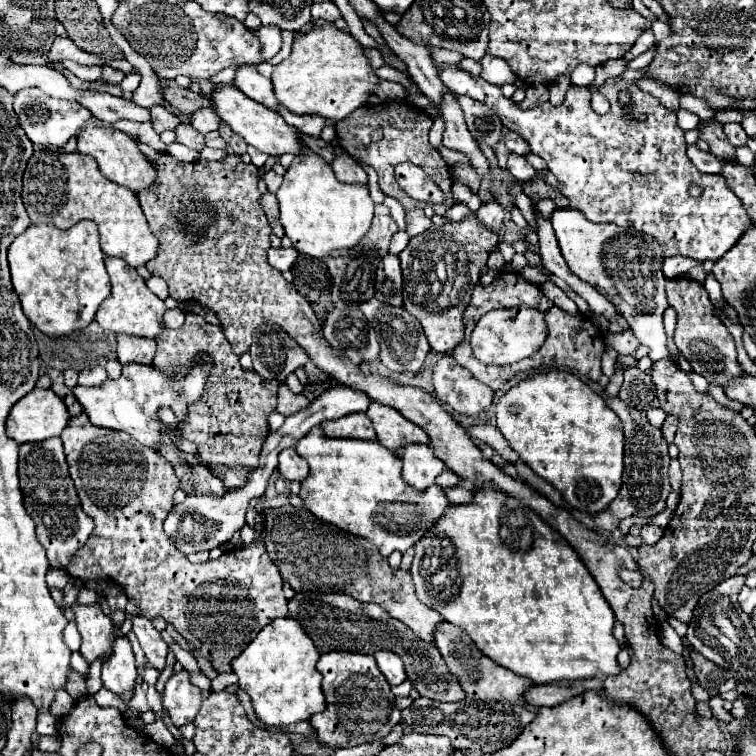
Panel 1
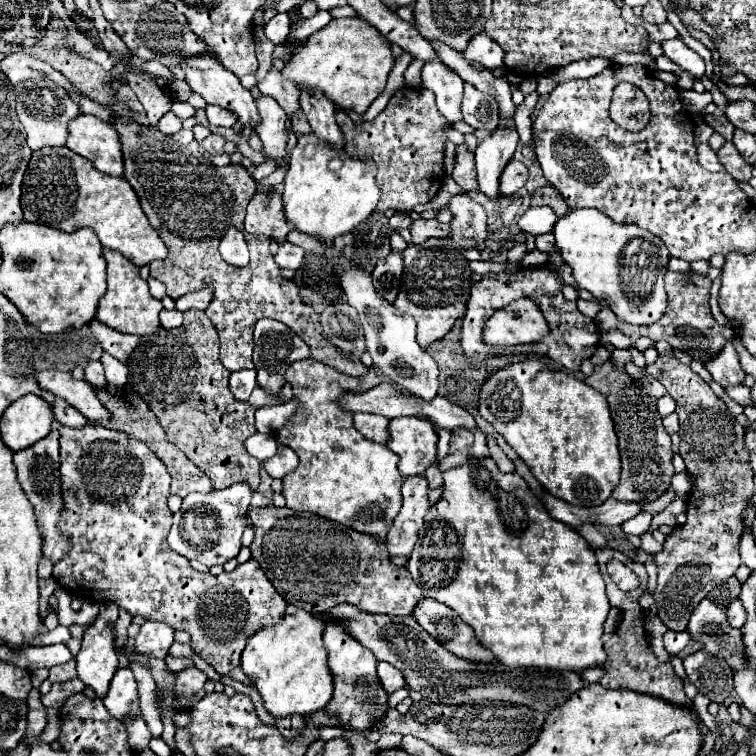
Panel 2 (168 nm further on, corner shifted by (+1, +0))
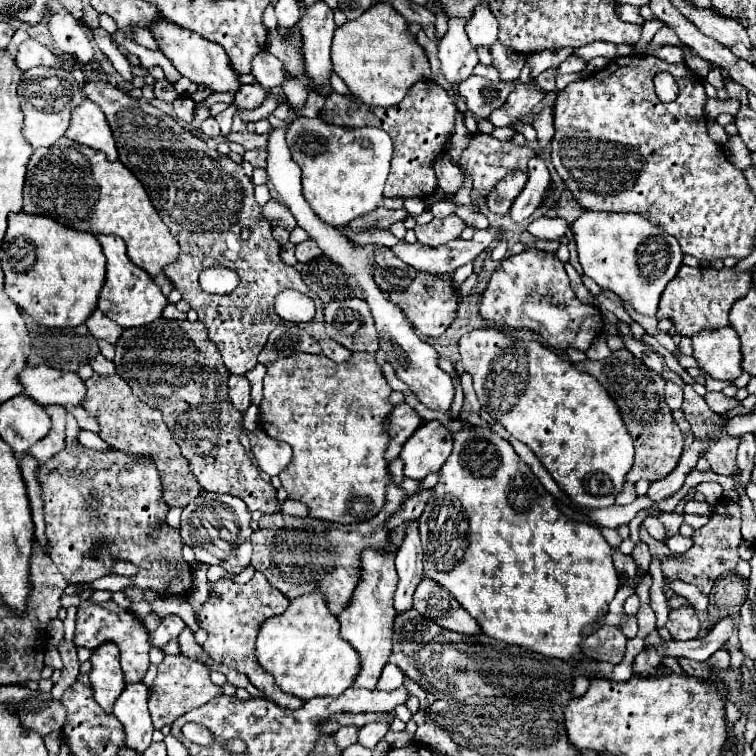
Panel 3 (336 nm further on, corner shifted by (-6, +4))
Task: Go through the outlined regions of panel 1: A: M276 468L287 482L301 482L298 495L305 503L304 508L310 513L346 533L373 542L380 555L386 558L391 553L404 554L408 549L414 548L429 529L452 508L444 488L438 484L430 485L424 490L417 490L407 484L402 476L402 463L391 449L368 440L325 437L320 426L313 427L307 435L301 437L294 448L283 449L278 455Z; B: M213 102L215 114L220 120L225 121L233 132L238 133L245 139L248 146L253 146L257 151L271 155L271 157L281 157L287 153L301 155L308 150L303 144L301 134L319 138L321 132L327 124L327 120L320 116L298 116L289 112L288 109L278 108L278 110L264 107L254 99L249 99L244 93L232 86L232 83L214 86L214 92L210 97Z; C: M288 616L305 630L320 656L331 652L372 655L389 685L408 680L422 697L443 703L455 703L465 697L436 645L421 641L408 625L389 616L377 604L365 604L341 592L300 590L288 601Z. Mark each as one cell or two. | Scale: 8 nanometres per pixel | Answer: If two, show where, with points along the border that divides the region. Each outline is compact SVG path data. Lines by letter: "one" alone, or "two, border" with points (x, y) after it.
A: two, border (294, 447), (309, 467), (308, 474), (302, 482)
B: two, border (278, 110), (277, 112), (300, 134)
C: two, border (371, 654), (381, 648), (391, 649), (401, 659), (407, 679)

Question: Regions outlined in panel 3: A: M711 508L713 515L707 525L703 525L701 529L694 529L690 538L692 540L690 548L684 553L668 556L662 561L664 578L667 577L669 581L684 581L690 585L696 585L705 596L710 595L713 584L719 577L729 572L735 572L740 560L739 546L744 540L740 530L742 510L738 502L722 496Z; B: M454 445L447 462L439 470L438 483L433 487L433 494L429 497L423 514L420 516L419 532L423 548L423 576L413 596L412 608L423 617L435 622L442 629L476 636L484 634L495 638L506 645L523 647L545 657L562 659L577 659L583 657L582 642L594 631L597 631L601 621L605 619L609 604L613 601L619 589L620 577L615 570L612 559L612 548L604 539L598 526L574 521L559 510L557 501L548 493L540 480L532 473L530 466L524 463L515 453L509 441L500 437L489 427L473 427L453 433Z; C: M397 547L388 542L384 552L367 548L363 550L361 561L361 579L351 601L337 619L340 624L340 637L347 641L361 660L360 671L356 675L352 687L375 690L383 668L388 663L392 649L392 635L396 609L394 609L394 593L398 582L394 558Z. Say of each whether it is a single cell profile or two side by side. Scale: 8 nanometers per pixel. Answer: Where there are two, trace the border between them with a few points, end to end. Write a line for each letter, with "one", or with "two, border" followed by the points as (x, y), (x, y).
A: one
B: two, border (424, 578), (429, 577), (438, 582), (477, 623), (482, 633)
C: one

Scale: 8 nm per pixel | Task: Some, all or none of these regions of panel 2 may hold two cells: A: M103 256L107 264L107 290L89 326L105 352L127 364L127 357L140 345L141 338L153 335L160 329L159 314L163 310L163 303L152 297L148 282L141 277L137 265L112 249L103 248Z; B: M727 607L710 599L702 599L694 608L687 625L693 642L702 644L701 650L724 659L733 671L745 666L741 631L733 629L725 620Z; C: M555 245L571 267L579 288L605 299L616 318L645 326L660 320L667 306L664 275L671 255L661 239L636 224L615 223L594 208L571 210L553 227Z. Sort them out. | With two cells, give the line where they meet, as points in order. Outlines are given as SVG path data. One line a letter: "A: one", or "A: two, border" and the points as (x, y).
A: two, border (95, 318), (110, 328), (141, 337)
B: one
C: one

